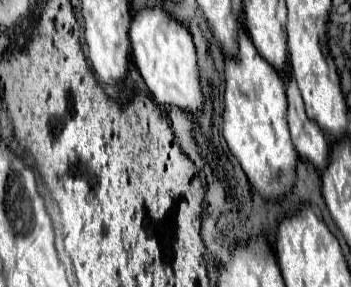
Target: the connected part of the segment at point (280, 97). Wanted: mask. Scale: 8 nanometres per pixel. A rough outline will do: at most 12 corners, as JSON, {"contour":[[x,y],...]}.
{"contour":[[244,27],[226,57],[224,139],[278,199],[298,153],[280,73]]}

